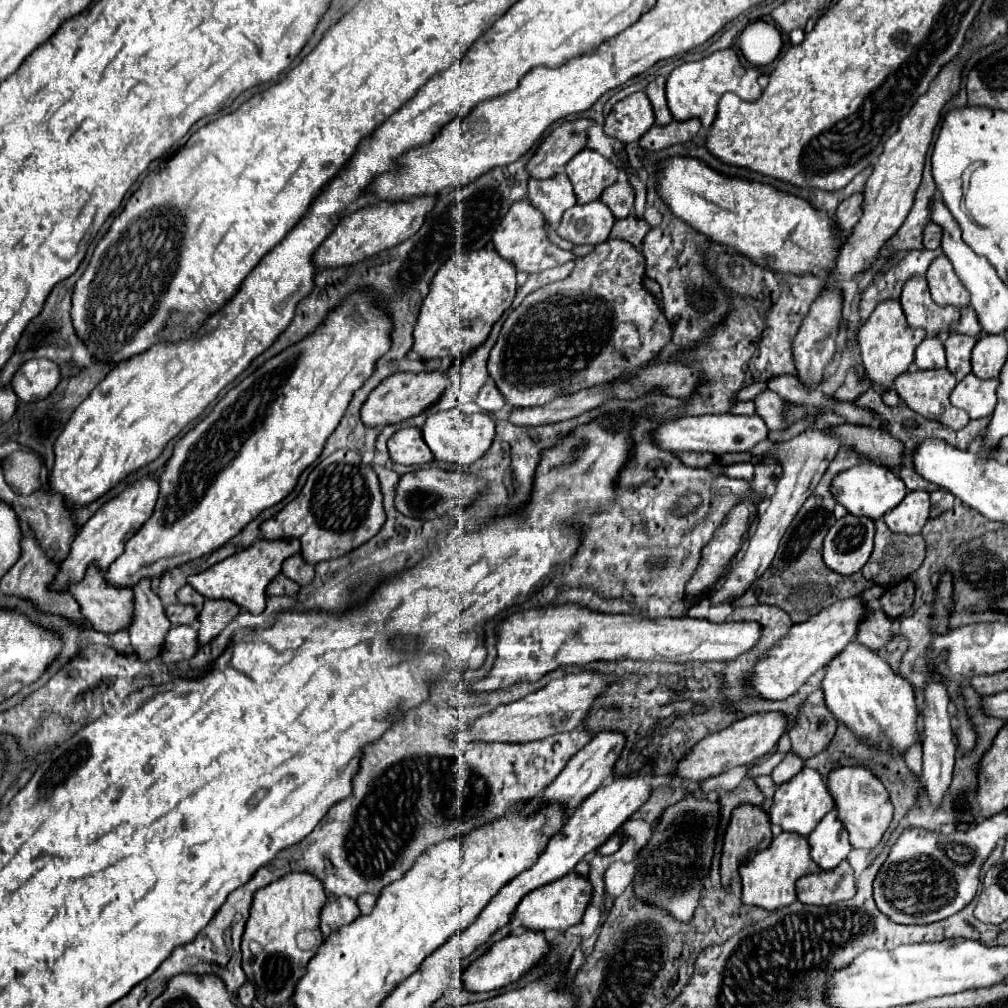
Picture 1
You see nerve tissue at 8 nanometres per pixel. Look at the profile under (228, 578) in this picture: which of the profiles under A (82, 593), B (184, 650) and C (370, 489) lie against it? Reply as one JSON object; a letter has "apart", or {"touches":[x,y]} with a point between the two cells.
{"A":"apart","B":"apart","C":{"touches":[284,538]}}

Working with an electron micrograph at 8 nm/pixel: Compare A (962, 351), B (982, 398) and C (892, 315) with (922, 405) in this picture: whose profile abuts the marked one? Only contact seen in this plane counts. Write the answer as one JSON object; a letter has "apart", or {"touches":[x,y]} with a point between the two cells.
{"A":{"touches":[951,373]},"B":{"touches":[954,406]},"C":{"touches":[899,375]}}

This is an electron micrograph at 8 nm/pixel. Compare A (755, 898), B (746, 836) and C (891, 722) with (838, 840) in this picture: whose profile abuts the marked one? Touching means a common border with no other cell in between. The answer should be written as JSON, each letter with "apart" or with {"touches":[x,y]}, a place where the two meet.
{"A":{"touches":[810,854]},"B":"apart","C":"apart"}

